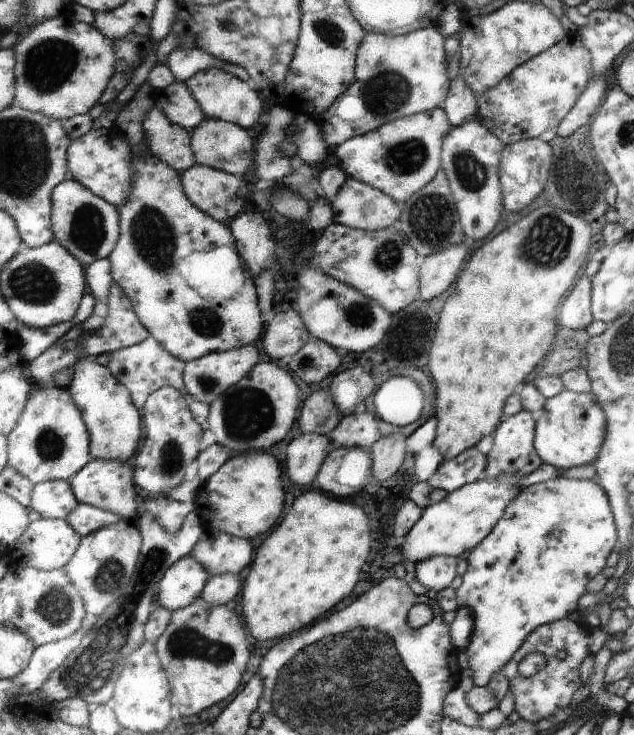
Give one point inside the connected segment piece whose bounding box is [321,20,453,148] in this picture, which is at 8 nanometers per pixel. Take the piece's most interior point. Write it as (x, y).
(399, 76)

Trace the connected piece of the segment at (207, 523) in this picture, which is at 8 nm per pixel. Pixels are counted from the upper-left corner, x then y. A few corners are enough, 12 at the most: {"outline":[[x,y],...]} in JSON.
{"outline":[[235,452],[205,482],[203,526],[253,540],[285,510],[271,452]]}

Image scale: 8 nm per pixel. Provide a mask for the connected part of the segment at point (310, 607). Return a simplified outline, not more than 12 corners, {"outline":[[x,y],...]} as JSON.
{"outline":[[299,496],[257,552],[243,616],[257,640],[353,592],[373,530],[357,504]]}

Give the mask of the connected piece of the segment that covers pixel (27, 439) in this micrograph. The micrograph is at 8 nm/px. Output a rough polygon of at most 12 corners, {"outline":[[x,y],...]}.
{"outline":[[37,388],[9,436],[9,466],[33,484],[91,464],[67,388]]}

